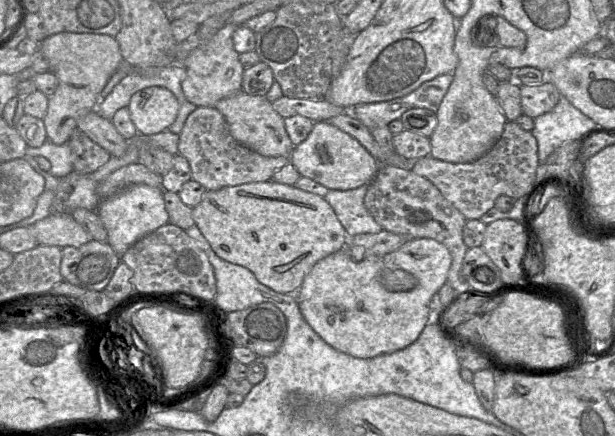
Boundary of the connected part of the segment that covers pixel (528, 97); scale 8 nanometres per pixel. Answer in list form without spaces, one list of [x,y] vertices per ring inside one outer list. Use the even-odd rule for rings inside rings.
[[[549,80],[539,85],[522,85],[520,93],[522,113],[532,119],[550,112],[561,97]]]

